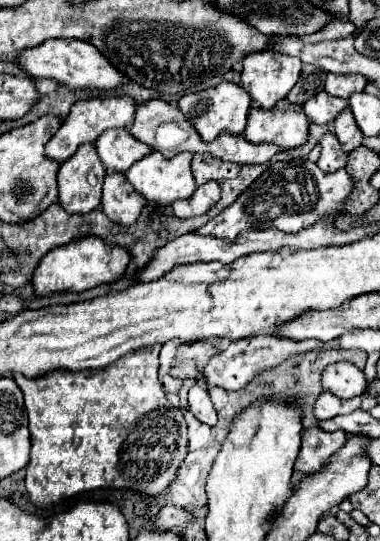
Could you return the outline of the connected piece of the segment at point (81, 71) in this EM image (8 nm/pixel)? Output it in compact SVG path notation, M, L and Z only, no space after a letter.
M51 38L41 42L35 48L27 48L17 58L17 66L31 78L55 78L63 86L71 88L99 88L99 90L111 90L117 88L123 80L123 74L119 74L95 46L79 40L65 40L65 38Z

